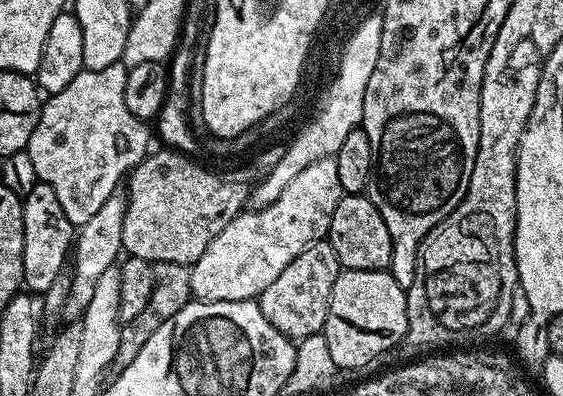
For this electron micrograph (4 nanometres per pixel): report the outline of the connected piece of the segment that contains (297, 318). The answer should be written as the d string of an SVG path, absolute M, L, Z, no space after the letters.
M329 239L317 240L315 244L309 244L304 251L288 266L268 290L264 290L258 297L260 310L264 310L264 318L276 326L285 336L297 342L317 336L325 329L328 318L328 302L332 298L332 285L336 282L340 265L336 258L336 250L332 250Z

